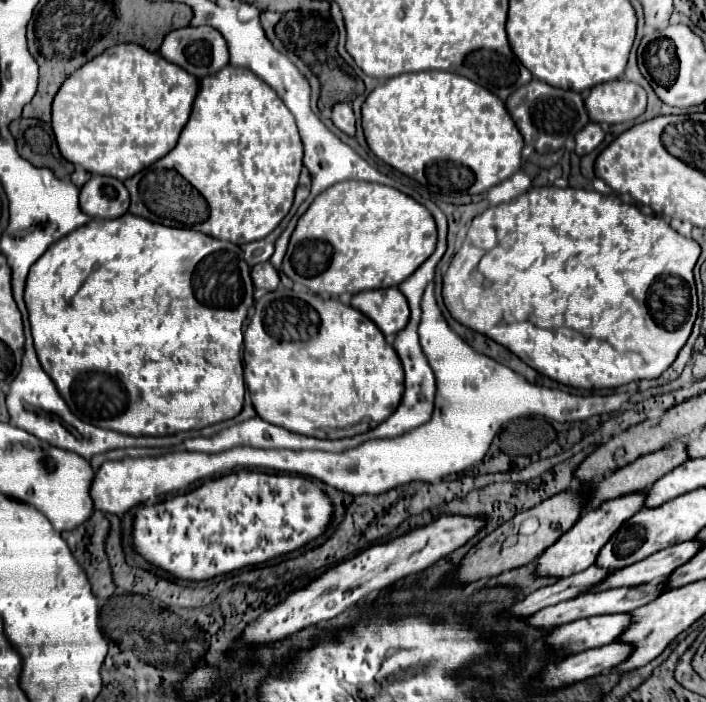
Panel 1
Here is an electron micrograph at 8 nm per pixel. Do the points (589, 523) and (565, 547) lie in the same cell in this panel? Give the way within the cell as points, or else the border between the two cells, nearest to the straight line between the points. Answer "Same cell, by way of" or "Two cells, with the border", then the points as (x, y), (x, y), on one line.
Same cell, by way of (576, 536)

